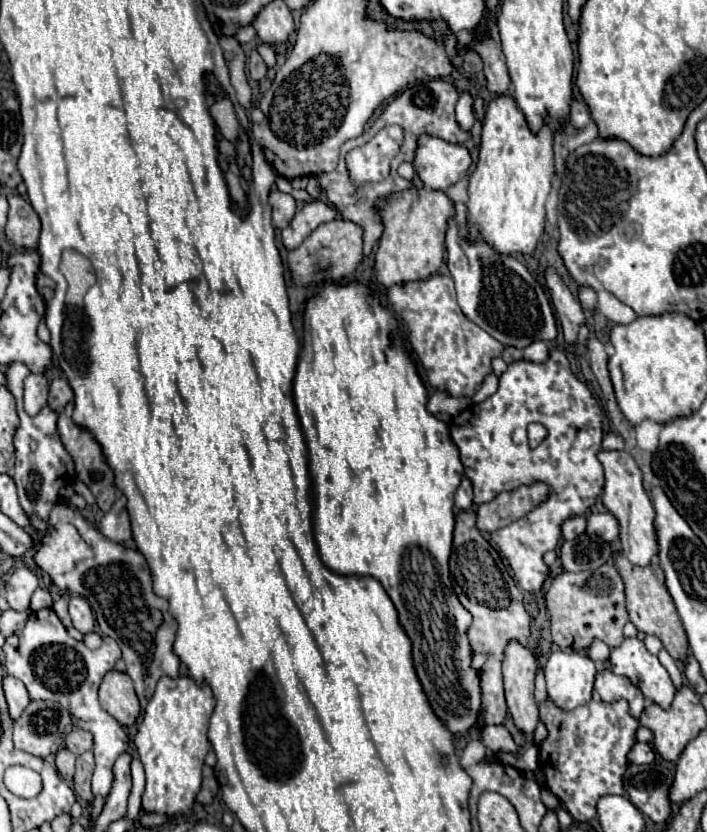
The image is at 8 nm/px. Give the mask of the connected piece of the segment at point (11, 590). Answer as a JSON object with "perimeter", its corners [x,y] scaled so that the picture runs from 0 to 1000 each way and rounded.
{"perimeter":[[[27,680],[13,690],[7,700],[10,724],[16,726],[18,733],[38,733],[41,721],[52,707],[55,707],[52,692],[38,680]]]}

